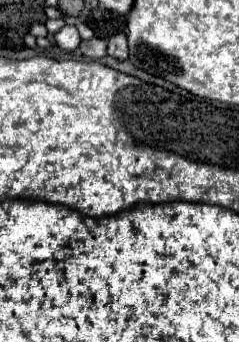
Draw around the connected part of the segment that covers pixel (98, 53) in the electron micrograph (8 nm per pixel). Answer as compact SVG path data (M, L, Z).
M94 37L90 41L82 41L80 51L82 51L82 55L86 55L90 59L102 59L106 55L106 41L98 39L98 37Z

